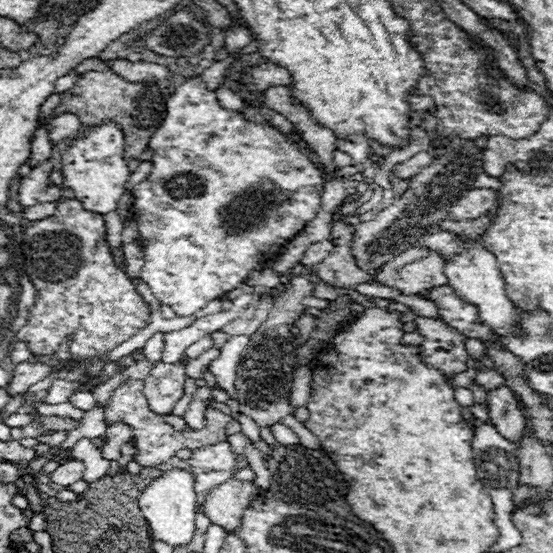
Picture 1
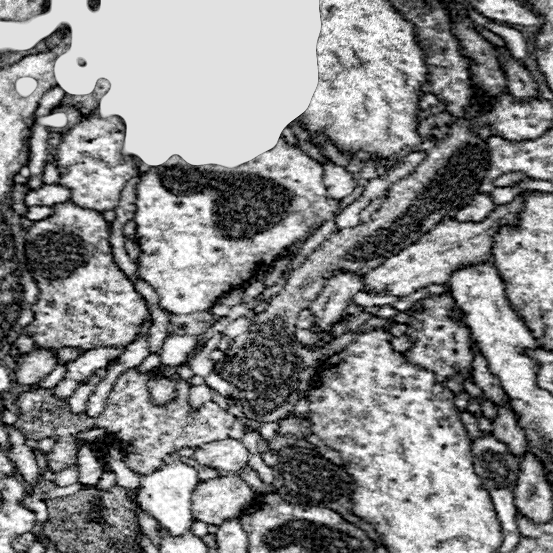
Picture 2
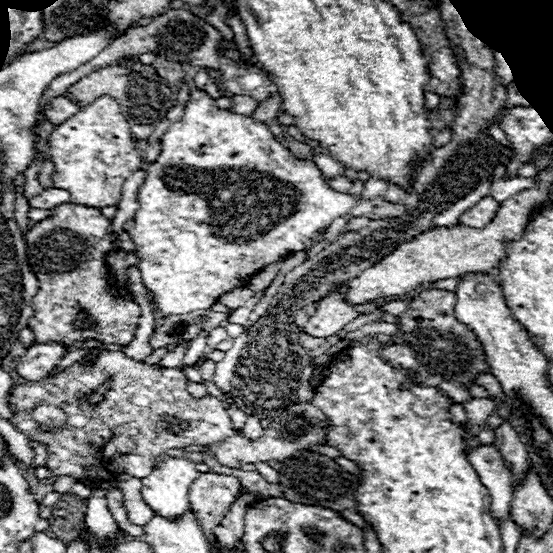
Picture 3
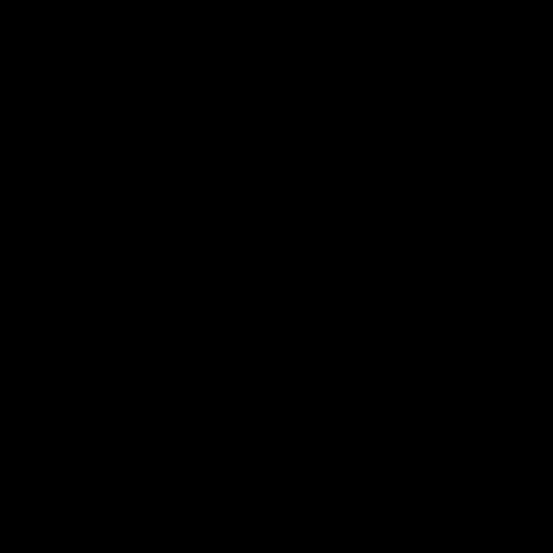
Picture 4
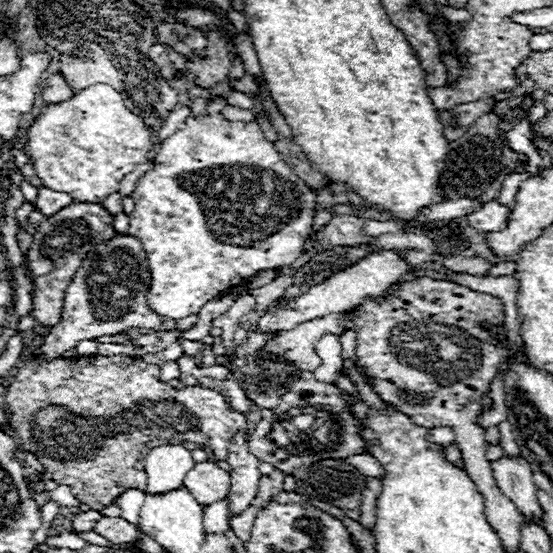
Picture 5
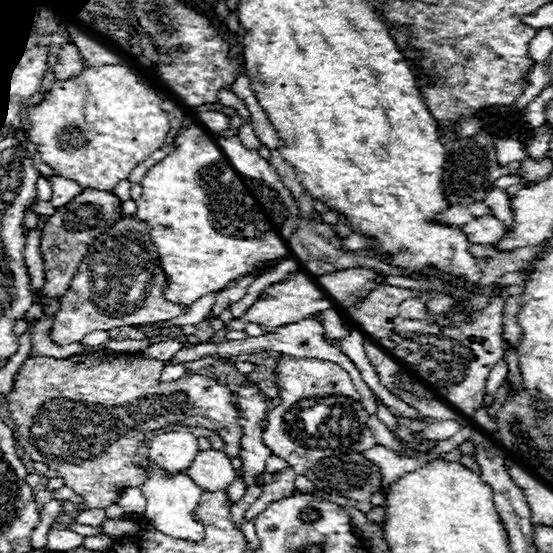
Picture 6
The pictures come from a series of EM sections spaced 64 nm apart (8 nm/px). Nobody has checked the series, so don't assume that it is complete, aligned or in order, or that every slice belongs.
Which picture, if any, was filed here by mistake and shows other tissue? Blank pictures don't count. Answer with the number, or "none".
none

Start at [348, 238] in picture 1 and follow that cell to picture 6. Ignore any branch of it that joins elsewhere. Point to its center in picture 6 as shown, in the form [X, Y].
[307, 338]

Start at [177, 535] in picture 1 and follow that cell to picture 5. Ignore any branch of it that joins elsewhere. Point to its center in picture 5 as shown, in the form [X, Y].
[167, 465]

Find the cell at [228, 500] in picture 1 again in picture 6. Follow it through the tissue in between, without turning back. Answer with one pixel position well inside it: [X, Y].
[212, 470]

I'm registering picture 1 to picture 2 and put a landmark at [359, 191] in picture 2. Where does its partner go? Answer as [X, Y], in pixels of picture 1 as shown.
[359, 191]

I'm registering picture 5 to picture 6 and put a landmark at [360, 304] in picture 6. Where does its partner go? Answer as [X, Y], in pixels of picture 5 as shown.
[370, 293]

